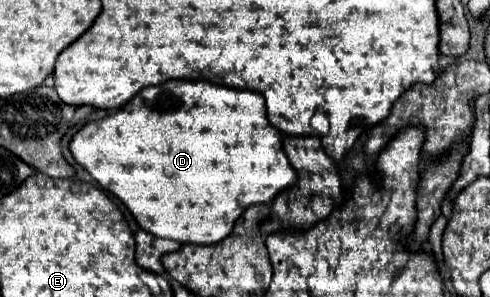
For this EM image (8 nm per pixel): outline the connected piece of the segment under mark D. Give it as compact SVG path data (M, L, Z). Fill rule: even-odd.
M166 80L158 86L148 86L142 92L138 92L126 106L122 106L116 114L106 116L102 120L86 124L82 130L78 130L70 142L70 152L74 160L84 166L92 178L110 194L120 198L126 208L132 212L136 222L142 230L158 236L176 240L180 244L218 244L218 240L224 240L230 232L234 222L242 216L242 212L252 204L268 204L282 192L282 188L290 188L298 176L294 176L294 168L290 168L290 162L286 160L286 154L282 152L282 138L280 132L268 122L266 116L266 104L262 100L260 92L246 92L236 88L226 88L220 84L212 84L208 80Z

